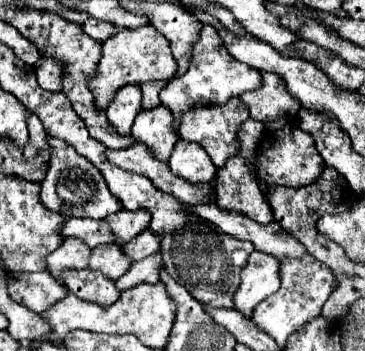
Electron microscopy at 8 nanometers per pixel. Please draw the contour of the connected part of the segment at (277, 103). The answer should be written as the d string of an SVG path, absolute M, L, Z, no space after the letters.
M262 73L262 89L240 95L250 109L250 117L264 123L268 129L282 129L300 111L300 103L288 93L284 79L276 73Z

